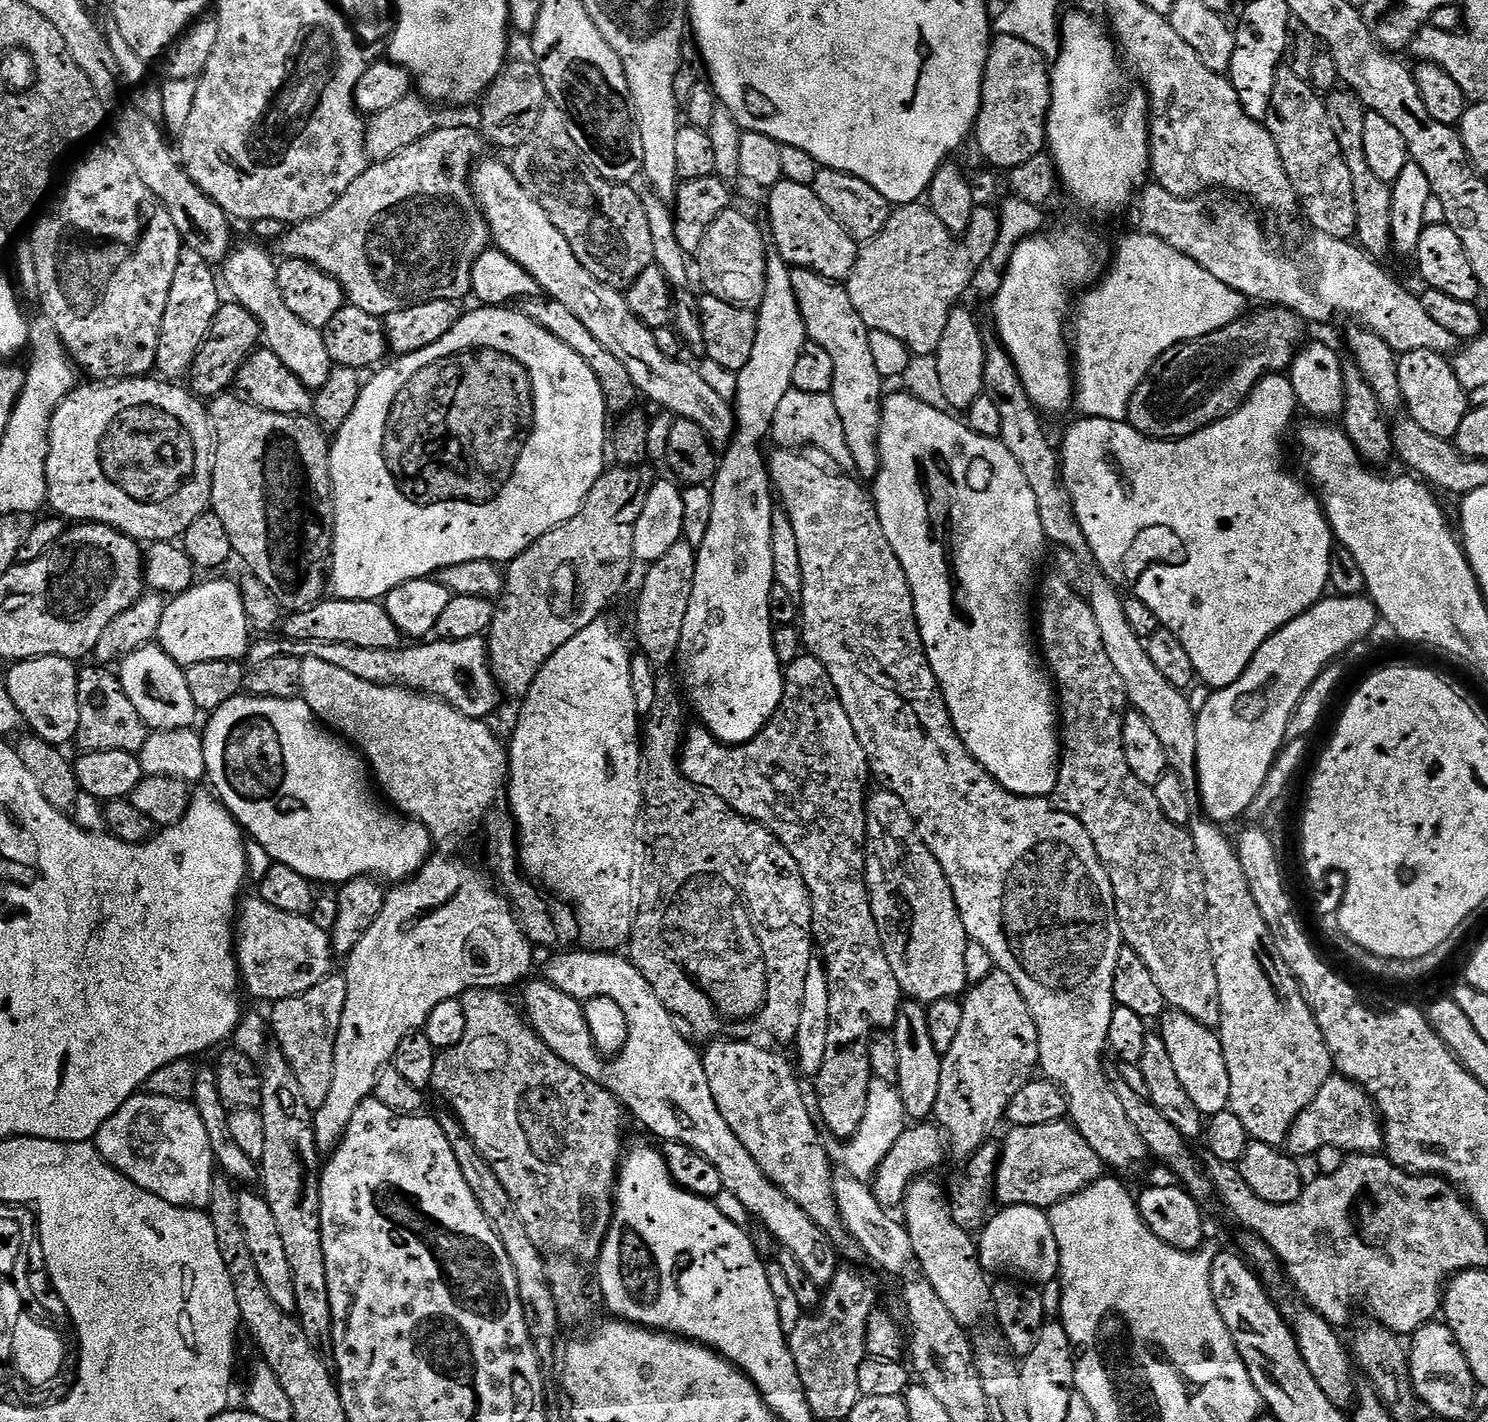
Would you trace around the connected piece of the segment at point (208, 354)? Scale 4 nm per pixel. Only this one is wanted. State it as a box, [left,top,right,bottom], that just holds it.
[186,302,262,398]

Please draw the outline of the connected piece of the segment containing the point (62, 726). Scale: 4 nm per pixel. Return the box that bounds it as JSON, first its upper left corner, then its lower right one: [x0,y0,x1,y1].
[6,656,78,746]

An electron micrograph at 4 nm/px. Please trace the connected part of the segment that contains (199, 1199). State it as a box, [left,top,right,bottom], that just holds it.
[94,1094,218,1209]

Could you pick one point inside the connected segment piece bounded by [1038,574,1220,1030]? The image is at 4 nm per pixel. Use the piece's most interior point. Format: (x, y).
(1160, 895)

